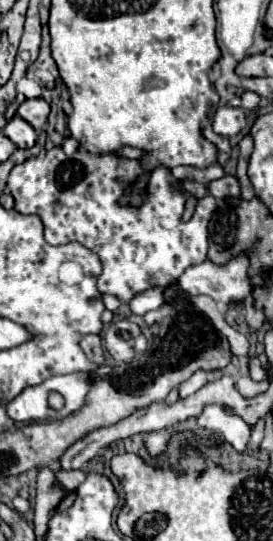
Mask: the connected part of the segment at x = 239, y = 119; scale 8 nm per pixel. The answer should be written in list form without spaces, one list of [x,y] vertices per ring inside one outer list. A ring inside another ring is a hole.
[[[222,106],[218,108],[214,116],[214,132],[220,136],[236,136],[240,130],[246,128],[246,116],[242,108],[232,108],[232,106]]]

